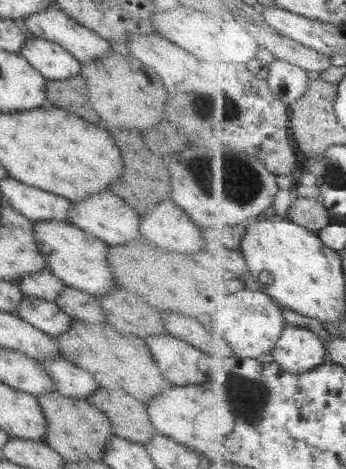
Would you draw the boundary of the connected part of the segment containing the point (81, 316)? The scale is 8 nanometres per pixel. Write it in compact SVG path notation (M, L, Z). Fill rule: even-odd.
M65 285L52 301L73 319L88 323L105 322L95 295Z

